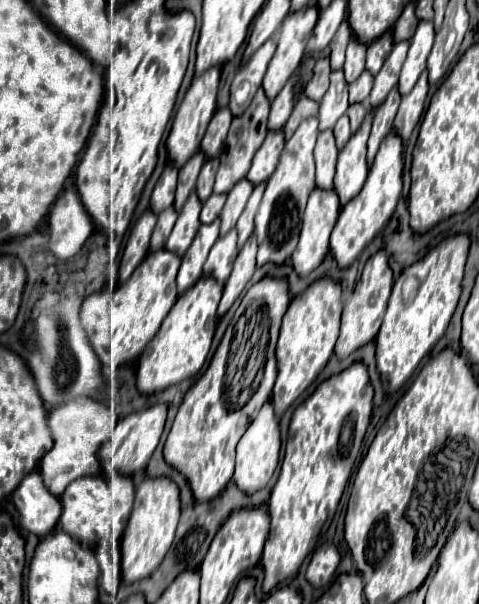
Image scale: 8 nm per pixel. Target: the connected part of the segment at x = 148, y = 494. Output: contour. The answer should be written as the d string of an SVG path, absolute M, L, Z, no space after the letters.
M144 478L136 486L134 510L122 536L122 580L134 584L148 578L170 550L180 520L178 486L170 478Z

